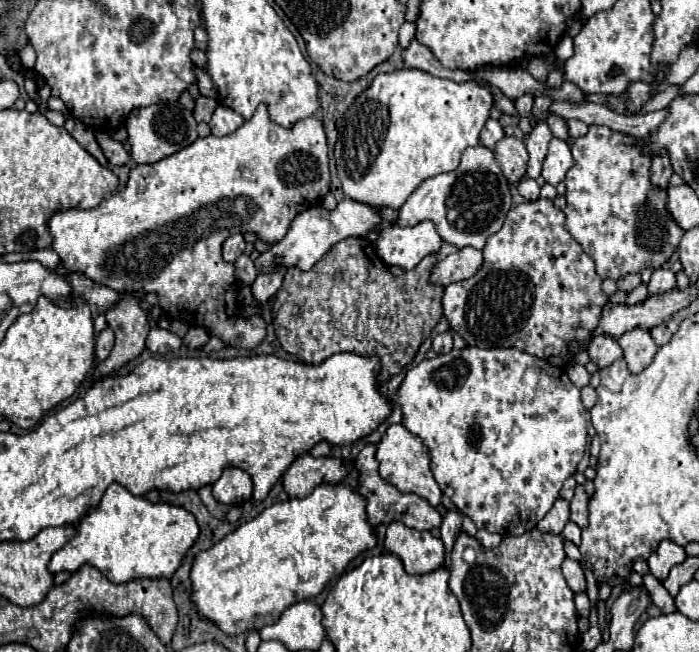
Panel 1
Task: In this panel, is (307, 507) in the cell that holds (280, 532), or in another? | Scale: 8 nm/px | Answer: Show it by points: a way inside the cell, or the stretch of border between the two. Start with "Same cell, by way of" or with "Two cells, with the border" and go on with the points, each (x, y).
Same cell, by way of (284, 536)

